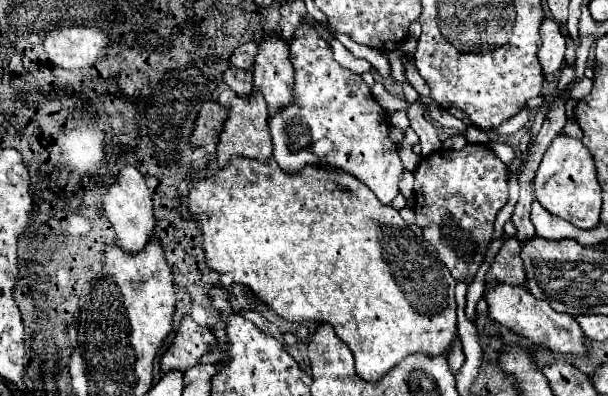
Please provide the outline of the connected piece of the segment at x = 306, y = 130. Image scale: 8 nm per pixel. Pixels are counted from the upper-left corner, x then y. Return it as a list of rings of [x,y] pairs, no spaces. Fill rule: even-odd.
[[[307,24],[297,28],[289,50],[295,68],[295,102],[269,118],[273,158],[279,168],[287,174],[301,172],[313,162],[313,144],[329,138],[339,154],[339,168],[365,182],[383,204],[391,204],[399,194],[399,180],[405,166],[397,154],[397,144],[389,138],[391,124],[387,112],[377,104],[371,88],[359,74],[335,62],[329,42],[315,28]]]

